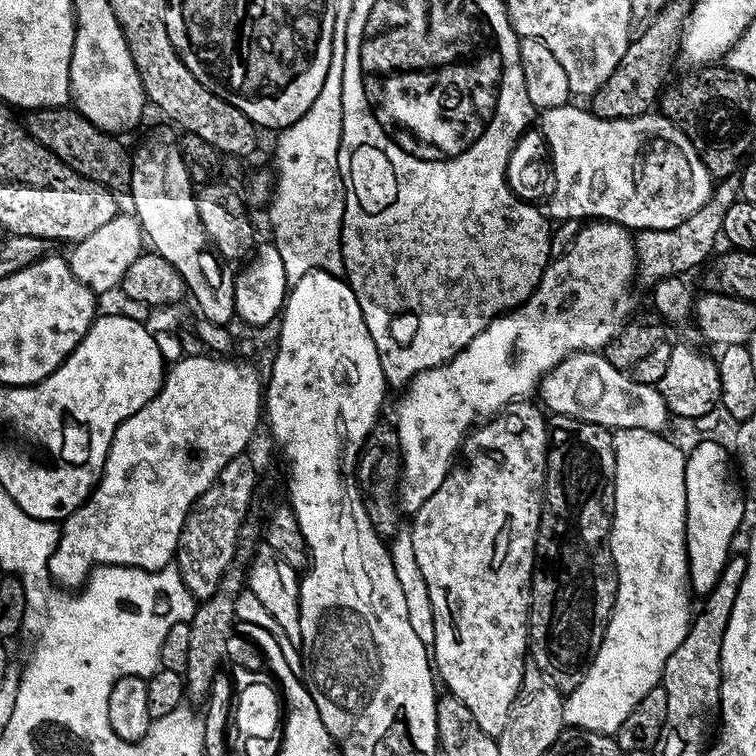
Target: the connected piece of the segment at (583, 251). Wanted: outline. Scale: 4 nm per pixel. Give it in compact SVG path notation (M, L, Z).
M606 220L585 223L567 250L549 263L525 304L503 316L496 316L447 364L419 372L408 381L394 417L402 457L398 503L405 513L415 514L426 498L442 486L454 467L464 437L473 426L487 421L513 402L531 397L528 395L539 386L540 379L551 368L552 371L559 369L560 363L571 352L603 350L633 315L636 296L632 293L632 279L635 281L637 276L633 233Z

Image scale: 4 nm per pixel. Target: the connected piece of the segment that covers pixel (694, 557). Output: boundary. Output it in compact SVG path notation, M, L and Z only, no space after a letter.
M700 440L692 449L687 449L684 457L688 583L691 591L700 598L710 595L714 590L733 551L732 539L744 520L746 496L734 475L733 465L732 468L728 465L728 456L730 460L729 449L727 452L718 441Z

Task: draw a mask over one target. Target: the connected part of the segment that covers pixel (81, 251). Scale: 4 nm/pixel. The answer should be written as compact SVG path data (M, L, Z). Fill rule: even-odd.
M118 214L106 222L106 226L94 230L86 238L71 245L72 253L67 253L68 272L82 285L97 294L103 294L113 288L119 289L120 279L126 270L138 259L146 248L146 237L140 229L140 222L132 214Z

